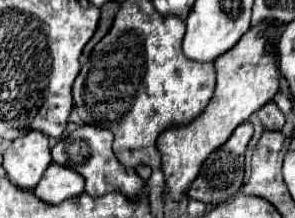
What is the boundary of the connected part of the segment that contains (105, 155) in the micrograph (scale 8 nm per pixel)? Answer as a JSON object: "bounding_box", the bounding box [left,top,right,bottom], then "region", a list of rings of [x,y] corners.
{"bounding_box":[52,126,146,200],"region":[[[80,126],[74,132],[60,138],[60,142],[52,148],[52,160],[60,166],[72,168],[74,172],[82,174],[86,180],[86,194],[92,198],[98,198],[108,192],[120,192],[130,200],[136,200],[140,192],[144,190],[146,182],[134,172],[134,168],[126,168],[120,164],[112,152],[112,132],[96,128],[96,126]]]}

